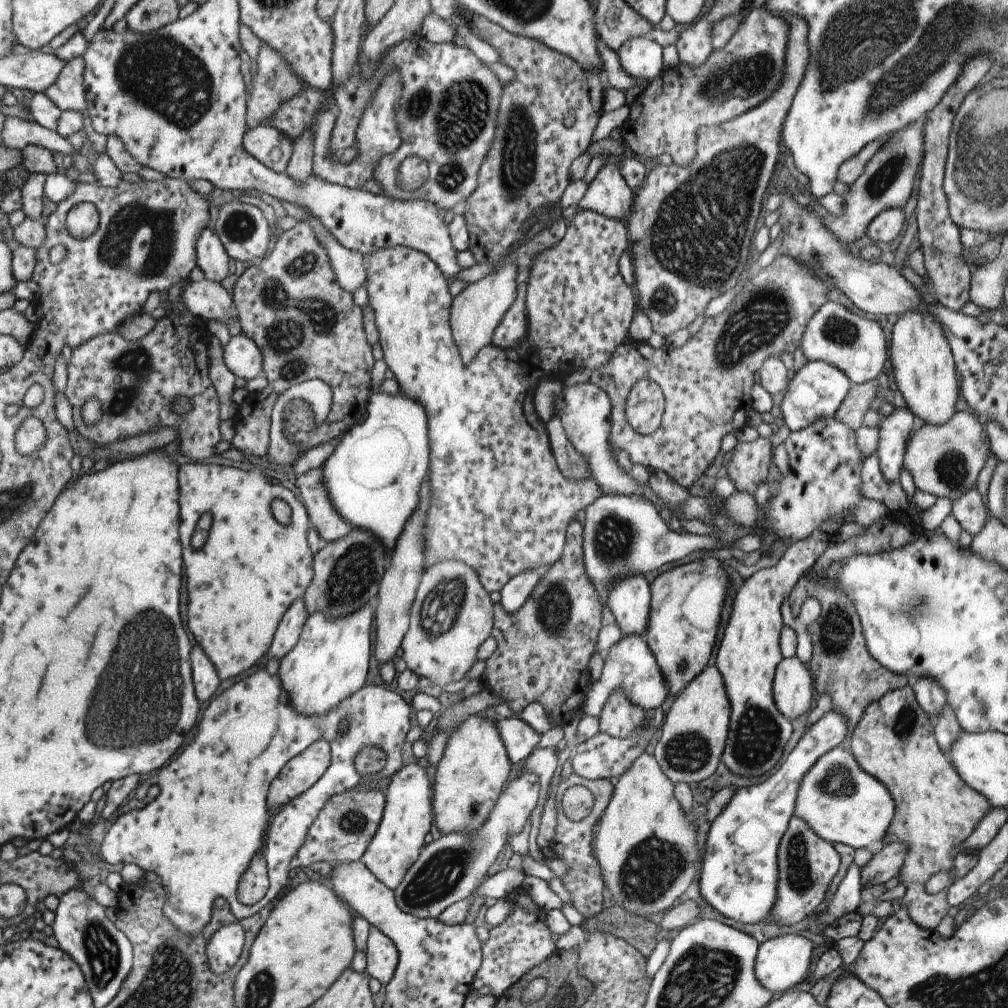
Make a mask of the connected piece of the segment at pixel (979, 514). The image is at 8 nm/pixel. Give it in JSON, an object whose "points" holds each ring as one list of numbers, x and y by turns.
{"points":[[975,486,952,501,950,514,953,515,961,530,965,530,971,536,976,535,989,518,984,499,976,491]]}

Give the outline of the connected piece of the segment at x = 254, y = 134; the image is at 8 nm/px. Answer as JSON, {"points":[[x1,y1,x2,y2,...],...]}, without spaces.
{"points":[[265,123,246,130,241,146,249,156,276,173,284,172,292,153,292,140]]}

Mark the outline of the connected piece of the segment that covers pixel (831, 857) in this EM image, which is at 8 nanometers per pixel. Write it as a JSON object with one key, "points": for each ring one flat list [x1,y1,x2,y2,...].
{"points":[[791,816,778,844,776,899,766,921,792,925,807,917,817,904,823,900,827,885,835,876,839,865,840,856,834,846,830,842,819,838,801,819]]}

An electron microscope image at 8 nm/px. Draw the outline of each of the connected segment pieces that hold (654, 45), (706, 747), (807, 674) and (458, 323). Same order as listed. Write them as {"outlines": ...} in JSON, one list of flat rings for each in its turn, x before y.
{"outlines":[[[649,35,626,40,616,55,622,72,632,80,649,82,663,70,662,47]],[[714,666,706,667,665,706,653,755,661,772,672,783,698,783,709,778,720,763,730,723,729,715,730,706,723,679]],[[795,655,791,658,782,658,779,661,772,678,772,697,777,710,789,722,809,710,811,698,813,698,813,687,815,687,811,684,812,678,811,672,805,669,805,666]],[[507,263,491,271,481,280,468,283,467,287,452,298,448,325,464,365,483,356,487,346,491,344,493,330,513,302,515,289,516,266,513,263]]]}

